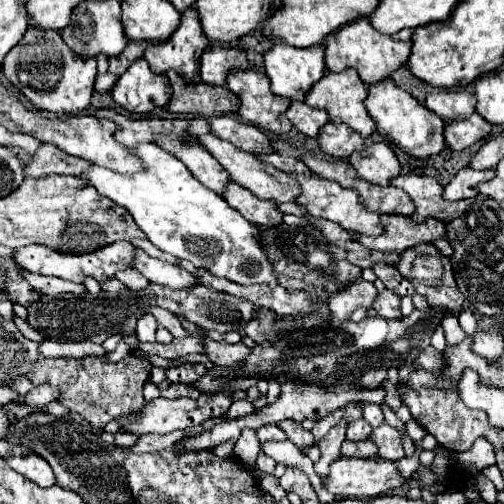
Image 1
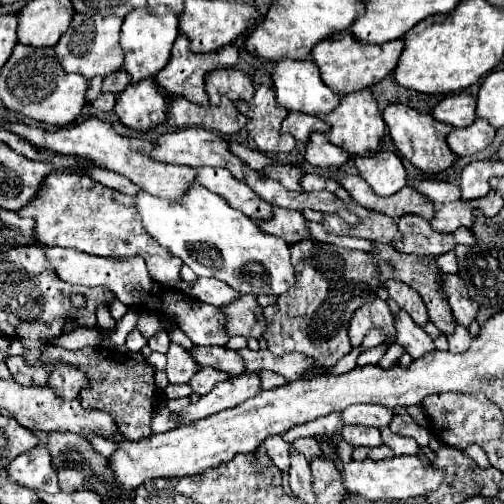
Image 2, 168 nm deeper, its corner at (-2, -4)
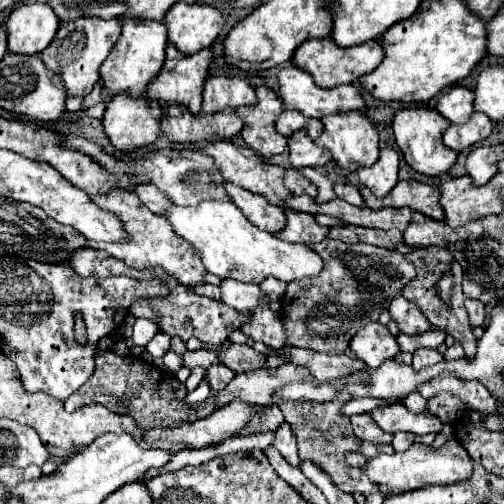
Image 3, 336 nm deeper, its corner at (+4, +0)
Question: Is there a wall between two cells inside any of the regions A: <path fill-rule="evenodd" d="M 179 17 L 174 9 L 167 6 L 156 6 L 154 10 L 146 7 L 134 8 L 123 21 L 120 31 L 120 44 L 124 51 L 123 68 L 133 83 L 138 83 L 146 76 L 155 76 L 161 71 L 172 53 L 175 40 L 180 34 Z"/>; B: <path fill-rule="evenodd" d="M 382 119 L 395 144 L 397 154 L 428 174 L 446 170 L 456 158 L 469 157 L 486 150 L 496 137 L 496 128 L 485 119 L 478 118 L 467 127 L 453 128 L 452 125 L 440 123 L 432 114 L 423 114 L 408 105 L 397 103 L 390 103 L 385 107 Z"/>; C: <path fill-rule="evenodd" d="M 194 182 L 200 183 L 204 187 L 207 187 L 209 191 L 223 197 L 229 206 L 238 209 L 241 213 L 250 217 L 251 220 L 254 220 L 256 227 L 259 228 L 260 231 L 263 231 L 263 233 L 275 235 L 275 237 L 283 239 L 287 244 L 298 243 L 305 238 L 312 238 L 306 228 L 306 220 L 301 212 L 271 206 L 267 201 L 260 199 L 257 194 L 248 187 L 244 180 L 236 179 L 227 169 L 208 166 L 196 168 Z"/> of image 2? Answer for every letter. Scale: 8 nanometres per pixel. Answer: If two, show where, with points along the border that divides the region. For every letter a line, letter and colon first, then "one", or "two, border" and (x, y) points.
A: one
B: two, border (454, 128), (445, 139), (448, 147), (456, 157)
C: two, border (272, 206), (271, 214), (268, 217), (254, 220)

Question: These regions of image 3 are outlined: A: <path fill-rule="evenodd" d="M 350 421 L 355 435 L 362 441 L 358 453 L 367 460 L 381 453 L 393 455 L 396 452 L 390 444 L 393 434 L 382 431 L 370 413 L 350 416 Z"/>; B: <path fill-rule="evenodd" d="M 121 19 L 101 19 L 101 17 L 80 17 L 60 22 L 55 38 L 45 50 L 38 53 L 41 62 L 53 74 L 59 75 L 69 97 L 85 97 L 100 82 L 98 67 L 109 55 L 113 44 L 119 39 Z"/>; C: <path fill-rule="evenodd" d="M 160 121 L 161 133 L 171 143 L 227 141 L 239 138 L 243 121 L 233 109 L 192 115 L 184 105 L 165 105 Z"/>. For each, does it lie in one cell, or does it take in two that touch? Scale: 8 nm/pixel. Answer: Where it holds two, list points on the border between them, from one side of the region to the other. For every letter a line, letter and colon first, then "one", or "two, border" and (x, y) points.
A: two, border (362, 442), (367, 440), (369, 442), (389, 444)
B: one
C: one

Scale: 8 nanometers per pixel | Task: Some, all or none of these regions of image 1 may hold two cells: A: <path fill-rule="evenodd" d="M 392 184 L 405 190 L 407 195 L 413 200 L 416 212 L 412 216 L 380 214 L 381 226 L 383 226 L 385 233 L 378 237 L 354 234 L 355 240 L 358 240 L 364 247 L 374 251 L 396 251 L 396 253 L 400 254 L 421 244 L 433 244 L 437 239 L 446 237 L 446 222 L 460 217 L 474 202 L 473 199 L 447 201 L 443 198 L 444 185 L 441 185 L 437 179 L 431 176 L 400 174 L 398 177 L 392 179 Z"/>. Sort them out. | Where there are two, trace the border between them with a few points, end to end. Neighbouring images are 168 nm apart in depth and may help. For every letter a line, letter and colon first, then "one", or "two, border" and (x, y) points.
A: two, border (412, 216), (415, 221), (419, 222), (428, 217), (438, 218), (445, 222)

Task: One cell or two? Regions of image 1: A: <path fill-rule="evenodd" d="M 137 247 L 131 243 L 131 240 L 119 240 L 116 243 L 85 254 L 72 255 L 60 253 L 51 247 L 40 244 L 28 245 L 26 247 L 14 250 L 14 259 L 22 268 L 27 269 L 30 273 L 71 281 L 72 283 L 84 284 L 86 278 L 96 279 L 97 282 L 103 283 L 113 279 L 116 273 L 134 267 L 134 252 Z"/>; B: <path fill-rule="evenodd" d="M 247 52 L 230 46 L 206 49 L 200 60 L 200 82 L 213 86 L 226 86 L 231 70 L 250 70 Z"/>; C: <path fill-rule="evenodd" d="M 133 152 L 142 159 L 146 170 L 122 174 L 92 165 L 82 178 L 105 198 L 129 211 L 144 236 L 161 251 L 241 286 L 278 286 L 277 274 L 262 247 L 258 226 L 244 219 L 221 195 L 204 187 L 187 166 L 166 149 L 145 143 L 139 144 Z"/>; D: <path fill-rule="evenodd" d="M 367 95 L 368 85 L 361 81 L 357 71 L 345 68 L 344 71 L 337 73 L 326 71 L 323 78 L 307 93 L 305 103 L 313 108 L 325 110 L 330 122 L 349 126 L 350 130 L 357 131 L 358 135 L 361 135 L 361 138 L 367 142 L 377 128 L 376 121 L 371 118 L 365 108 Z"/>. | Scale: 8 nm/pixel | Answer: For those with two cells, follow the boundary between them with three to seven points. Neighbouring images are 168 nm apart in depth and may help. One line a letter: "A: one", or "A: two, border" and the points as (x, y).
A: one
B: one
C: one
D: one

